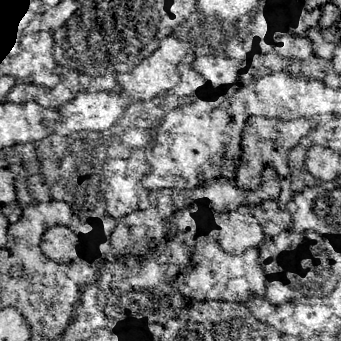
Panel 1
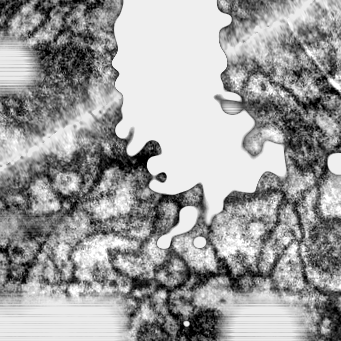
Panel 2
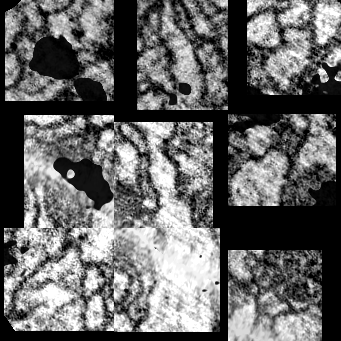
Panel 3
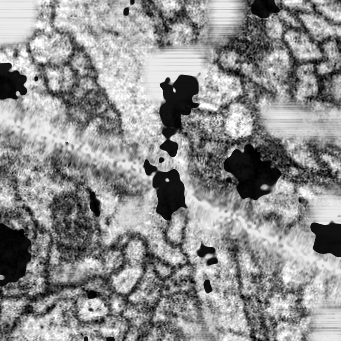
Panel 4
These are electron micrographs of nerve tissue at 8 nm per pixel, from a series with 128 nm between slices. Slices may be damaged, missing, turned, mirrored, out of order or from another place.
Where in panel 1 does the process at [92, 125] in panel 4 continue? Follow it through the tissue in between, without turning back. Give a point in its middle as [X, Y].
[125, 194]

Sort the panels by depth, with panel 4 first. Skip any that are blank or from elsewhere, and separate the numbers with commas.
4, 3, 1, 2

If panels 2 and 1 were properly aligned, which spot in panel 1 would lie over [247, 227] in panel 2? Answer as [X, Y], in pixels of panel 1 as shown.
[198, 268]

